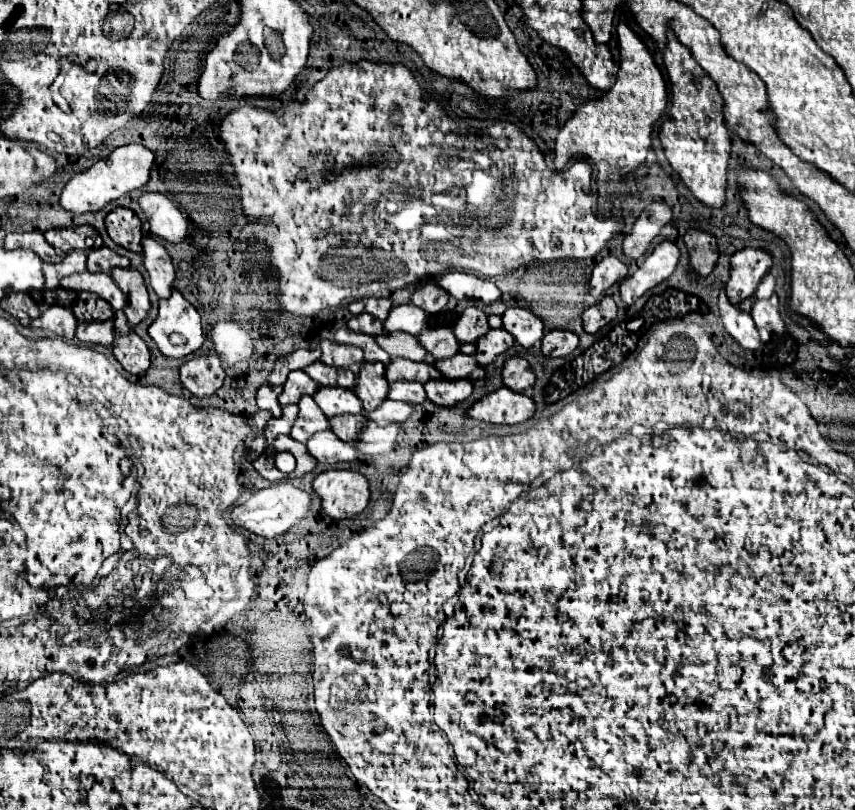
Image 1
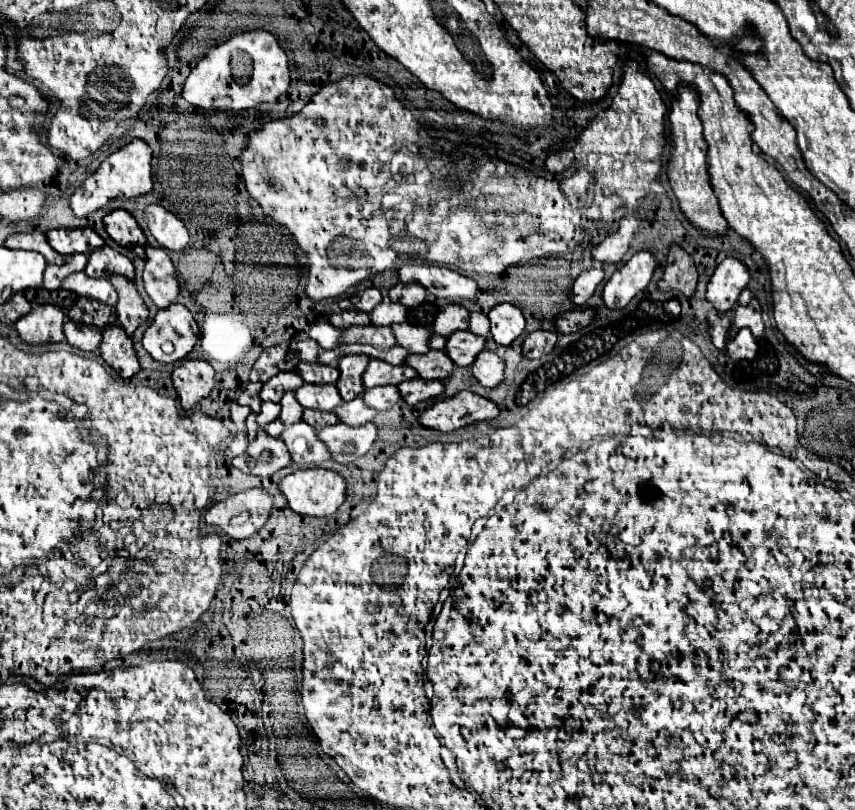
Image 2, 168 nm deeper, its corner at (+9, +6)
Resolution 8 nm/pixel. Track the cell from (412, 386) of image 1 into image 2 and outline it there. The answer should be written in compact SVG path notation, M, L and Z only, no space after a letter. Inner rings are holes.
M380 385L376 389L372 387L362 397L364 397L364 401L368 405L374 405L374 409L378 409L378 411L390 409L390 407L394 407L402 399L402 395L400 395L396 385Z

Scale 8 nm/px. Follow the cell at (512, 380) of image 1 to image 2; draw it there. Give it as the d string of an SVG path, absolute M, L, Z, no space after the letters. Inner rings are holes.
M482 351L472 365L472 375L484 387L498 387L504 381L504 367L506 367L504 359L500 359L496 353Z

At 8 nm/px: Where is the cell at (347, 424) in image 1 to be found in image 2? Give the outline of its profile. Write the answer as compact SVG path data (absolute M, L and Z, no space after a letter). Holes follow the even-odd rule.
M304 409L304 421L308 421L314 429L322 429L322 427L338 423L334 413L324 413L324 411L314 411L314 409Z

